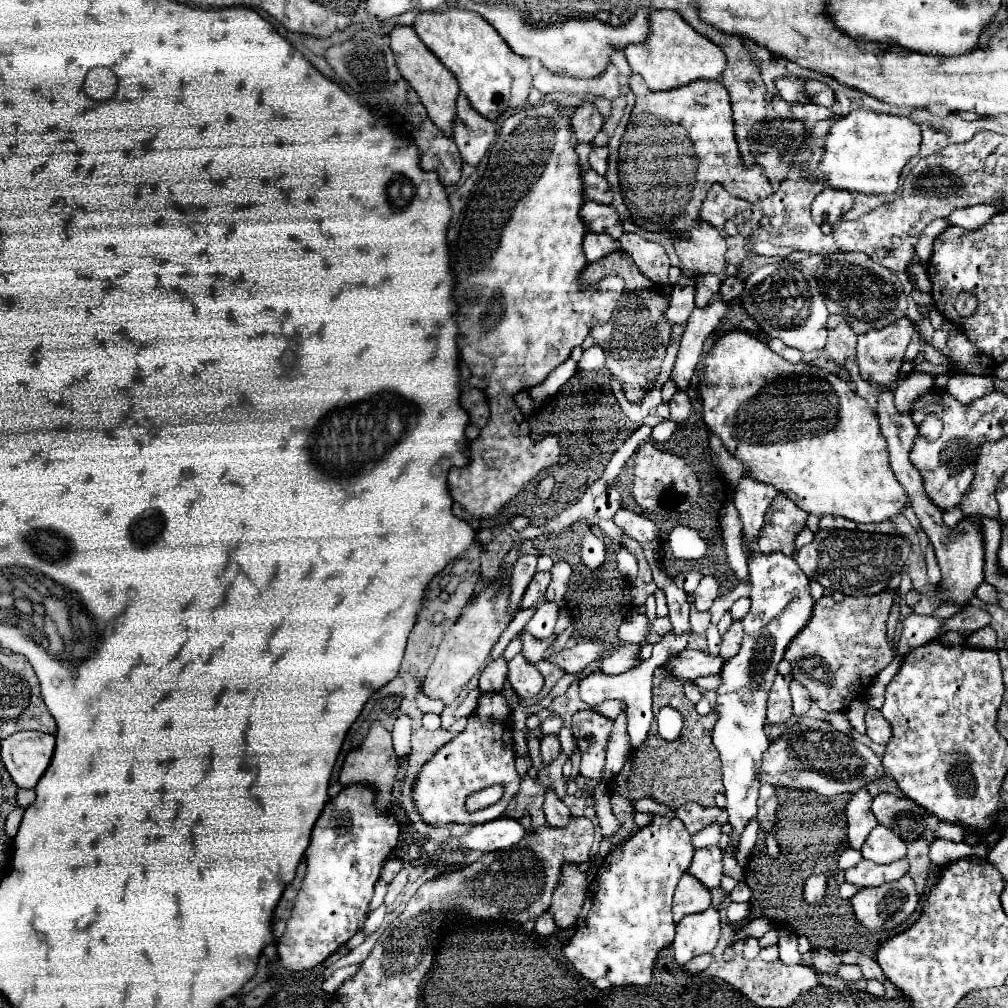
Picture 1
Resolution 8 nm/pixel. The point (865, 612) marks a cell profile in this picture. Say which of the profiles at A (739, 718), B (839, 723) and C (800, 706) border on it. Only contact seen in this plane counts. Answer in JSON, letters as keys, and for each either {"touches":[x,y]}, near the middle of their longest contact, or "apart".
{"A":{"touches":[799,632]},"B":{"touches":[836,711]},"C":{"touches":[806,689]}}

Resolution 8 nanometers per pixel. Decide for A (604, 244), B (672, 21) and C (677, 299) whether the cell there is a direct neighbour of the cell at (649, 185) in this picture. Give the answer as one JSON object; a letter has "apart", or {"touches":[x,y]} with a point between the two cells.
{"A":"apart","B":{"touches":[674,87]},"C":{"touches":[688,276]}}

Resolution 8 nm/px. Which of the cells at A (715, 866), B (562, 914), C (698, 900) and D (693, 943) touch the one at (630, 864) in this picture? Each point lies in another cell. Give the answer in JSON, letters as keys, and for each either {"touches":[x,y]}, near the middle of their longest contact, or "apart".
{"A":{"touches":[691,860]},"B":{"touches":[581,908]},"C":{"touches":[672,897]},"D":{"touches":[674,933]}}

